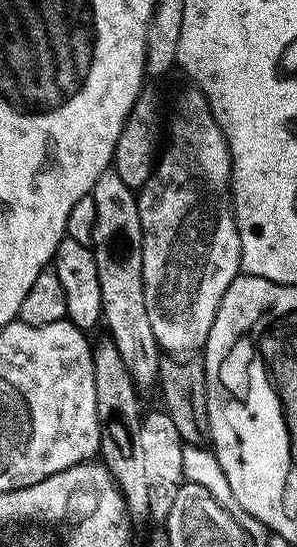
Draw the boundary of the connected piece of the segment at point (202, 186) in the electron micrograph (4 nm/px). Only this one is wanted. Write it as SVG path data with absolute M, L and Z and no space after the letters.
M189 87L176 97L172 105L172 126L166 129L166 144L159 154L156 169L152 178L138 191L138 215L142 219L142 267L144 268L144 294L146 295L146 312L150 315L150 327L154 330L154 339L158 339L161 350L168 355L192 355L203 350L206 339L210 337L210 327L214 327L214 315L218 315L218 307L222 303L222 295L226 295L226 287L240 273L240 240L238 225L232 210L232 156L228 150L226 139L210 111L210 103L200 89Z

